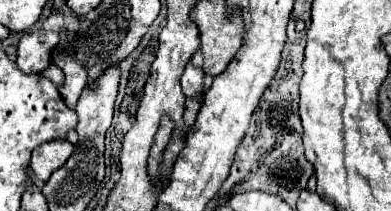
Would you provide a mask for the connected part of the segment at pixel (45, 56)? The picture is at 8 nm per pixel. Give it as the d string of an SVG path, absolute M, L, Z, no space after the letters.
M44 29L26 33L18 43L18 69L22 73L40 73L42 69L46 69L52 63L50 53L54 45L58 45L56 33L46 33Z

